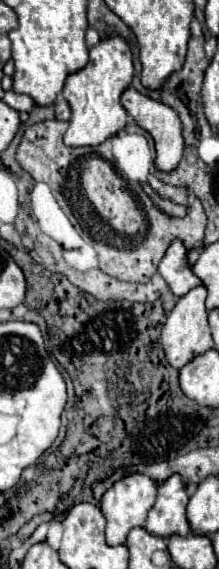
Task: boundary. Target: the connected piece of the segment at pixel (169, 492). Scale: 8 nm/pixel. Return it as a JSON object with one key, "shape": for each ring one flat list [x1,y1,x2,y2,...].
{"shape":[[177,474,171,476,167,482,159,484,157,502,149,512,145,530,161,538,169,538,173,534,177,536,191,534,191,528,185,516,187,500,189,498,185,494,185,486]]}

